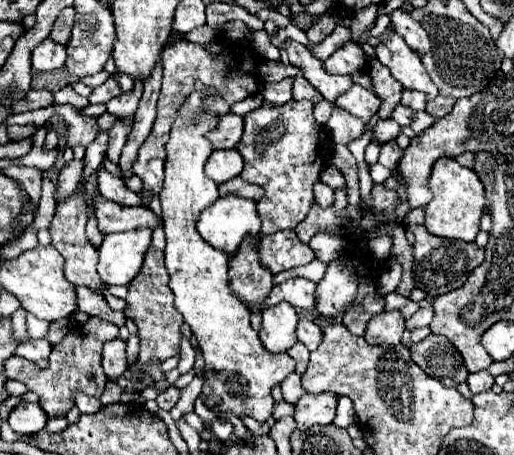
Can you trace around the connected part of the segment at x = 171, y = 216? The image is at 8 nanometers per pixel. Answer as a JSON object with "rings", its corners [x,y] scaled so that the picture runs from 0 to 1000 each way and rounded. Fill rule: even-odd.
{"rings":[[[401,189],[381,193],[354,229],[323,316],[323,391],[319,418],[311,422],[323,510],[323,589],[331,602],[331,637],[339,642],[339,673],[370,712],[401,787],[397,822],[405,826],[389,870],[416,901],[451,905],[455,914],[479,910],[514,932],[533,897],[529,853],[572,818],[572,791],[556,774],[529,778],[510,760],[502,730],[486,716],[486,681],[447,642],[447,567],[424,554],[424,545],[409,545],[381,505],[389,466],[424,435],[424,404],[397,382],[397,360],[412,338],[412,316],[401,295],[424,277],[424,255],[405,246],[393,224],[401,211],[420,207],[424,202]]]}

